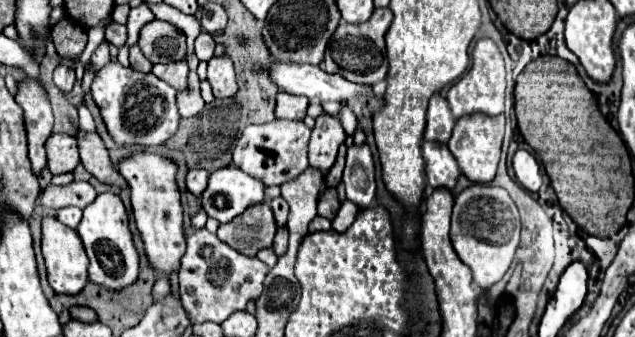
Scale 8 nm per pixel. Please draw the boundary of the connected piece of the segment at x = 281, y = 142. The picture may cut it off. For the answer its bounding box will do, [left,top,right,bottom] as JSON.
[232,120,310,186]

